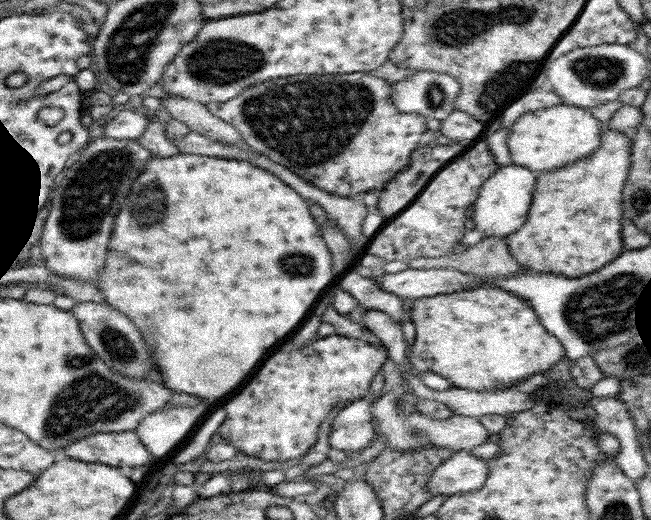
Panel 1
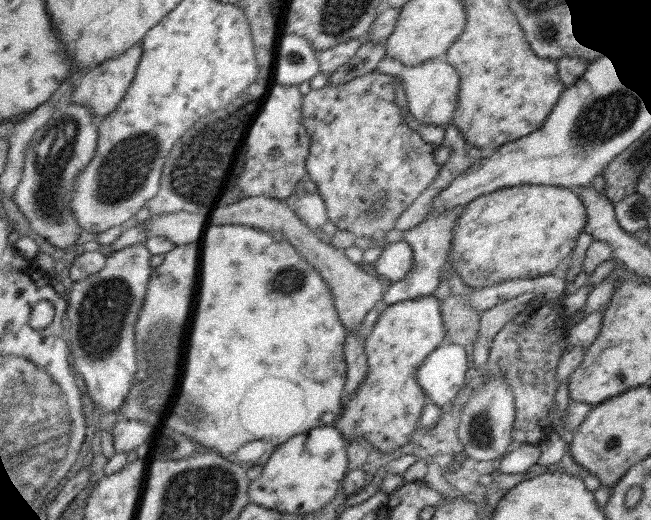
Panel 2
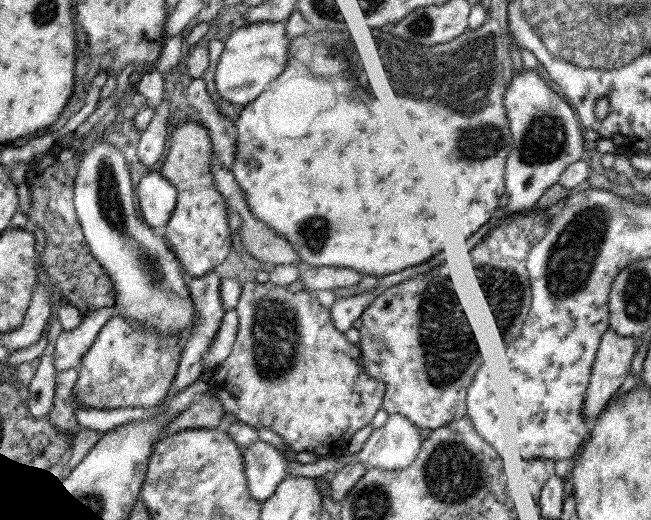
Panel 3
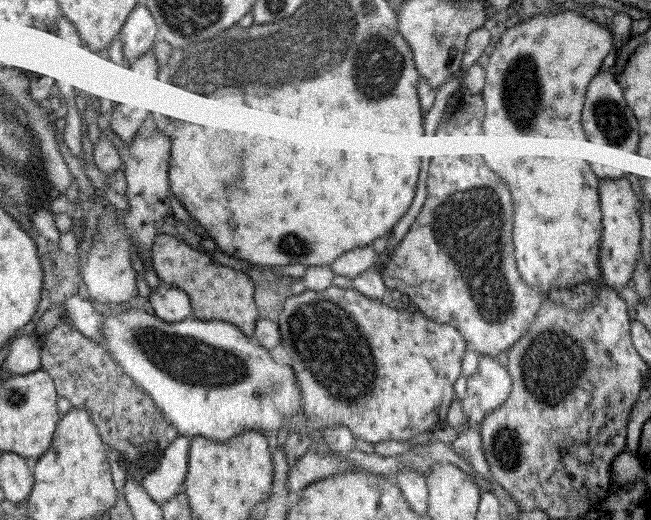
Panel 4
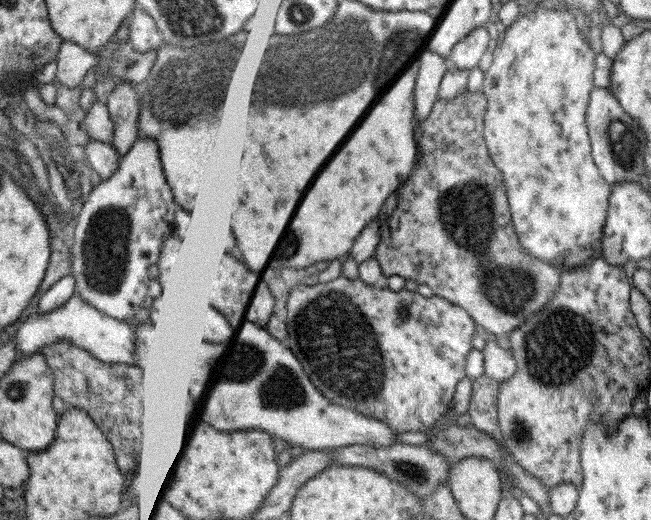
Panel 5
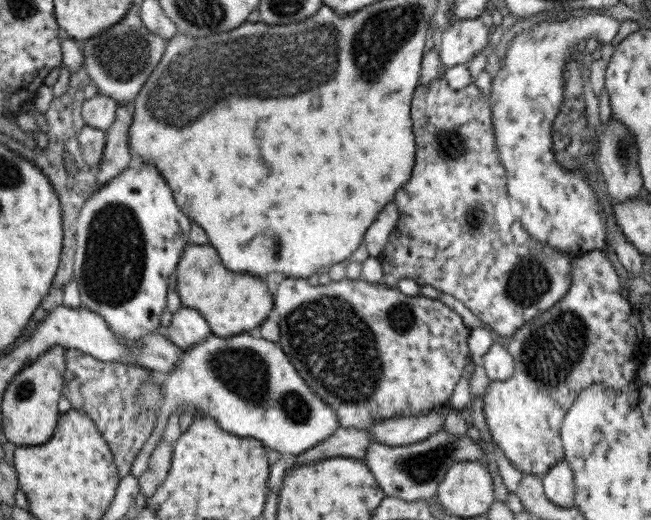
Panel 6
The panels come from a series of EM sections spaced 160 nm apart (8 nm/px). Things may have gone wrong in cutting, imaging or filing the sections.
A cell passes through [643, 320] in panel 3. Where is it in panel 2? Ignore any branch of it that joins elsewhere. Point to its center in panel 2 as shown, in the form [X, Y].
[57, 155]

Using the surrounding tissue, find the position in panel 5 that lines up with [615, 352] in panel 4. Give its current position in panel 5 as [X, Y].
[623, 336]

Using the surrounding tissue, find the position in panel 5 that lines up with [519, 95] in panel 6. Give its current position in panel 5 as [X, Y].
[518, 92]

